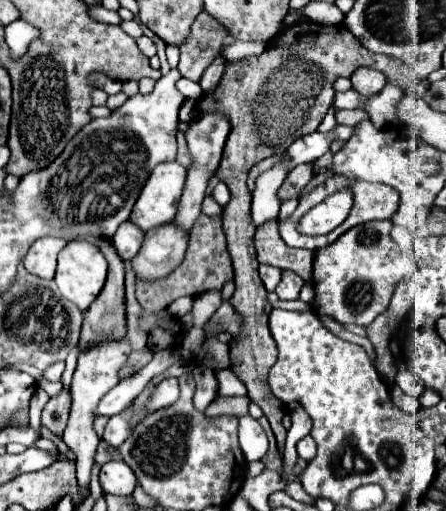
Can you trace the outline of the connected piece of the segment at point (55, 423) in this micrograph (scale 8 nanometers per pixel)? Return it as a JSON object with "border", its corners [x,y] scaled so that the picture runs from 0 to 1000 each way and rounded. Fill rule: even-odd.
{"border":[[[150,757],[137,761],[128,777],[114,777],[110,789],[96,796],[92,832],[105,836],[114,847],[141,847],[150,832],[150,816],[159,804],[159,765]]]}

